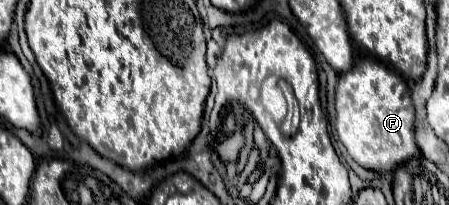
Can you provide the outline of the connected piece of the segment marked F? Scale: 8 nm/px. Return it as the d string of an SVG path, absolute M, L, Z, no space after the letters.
M364 61L344 73L336 85L336 133L348 155L364 169L390 173L412 159L418 153L414 139L414 107L410 103L410 93L402 77L378 61Z

